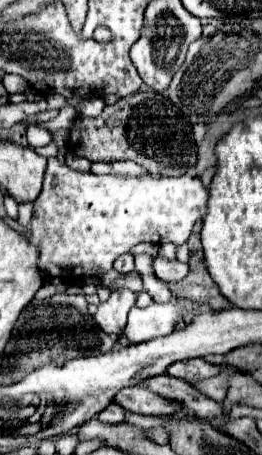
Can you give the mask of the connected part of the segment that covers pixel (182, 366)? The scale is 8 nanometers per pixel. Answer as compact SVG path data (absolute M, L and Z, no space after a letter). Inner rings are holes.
M194 358L194 360L188 360L188 362L176 362L168 368L168 376L182 378L190 384L194 384L198 380L206 380L210 376L216 376L218 372L220 372L220 366L212 366L202 358Z

